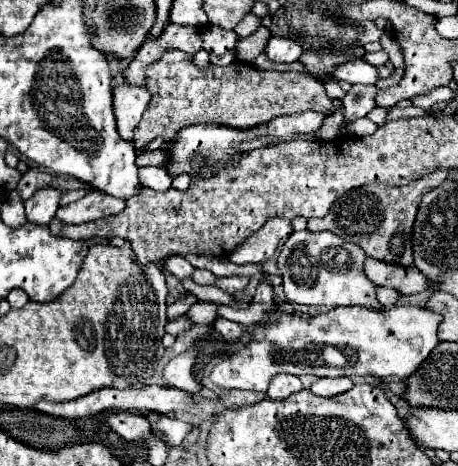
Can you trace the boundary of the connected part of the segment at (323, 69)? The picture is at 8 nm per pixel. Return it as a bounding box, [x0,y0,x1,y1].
[298,48,366,82]

